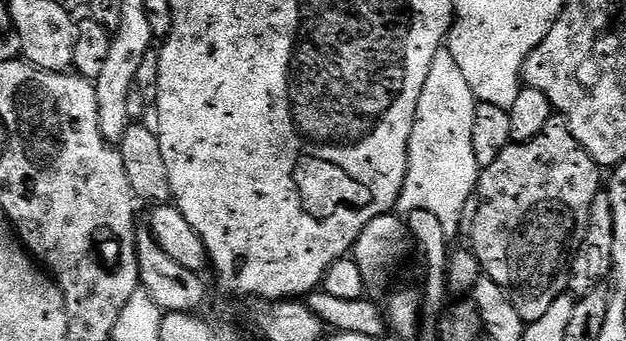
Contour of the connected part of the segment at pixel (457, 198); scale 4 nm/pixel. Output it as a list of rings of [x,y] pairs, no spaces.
[[[443,46],[435,54],[435,59],[431,62],[431,70],[427,74],[427,82],[423,82],[423,94],[419,94],[419,106],[415,110],[415,126],[411,130],[411,142],[409,143],[409,165],[407,166],[407,174],[403,182],[403,190],[397,199],[396,211],[401,214],[406,214],[413,210],[428,210],[439,218],[440,225],[449,238],[455,237],[457,231],[461,228],[461,219],[465,216],[465,207],[470,207],[471,201],[474,199],[477,191],[477,178],[479,169],[475,162],[475,150],[471,150],[471,129],[475,126],[475,110],[477,109],[479,101],[471,90],[471,86],[467,82],[467,78],[461,71],[459,65],[455,62],[455,58],[451,58],[448,47]]]

